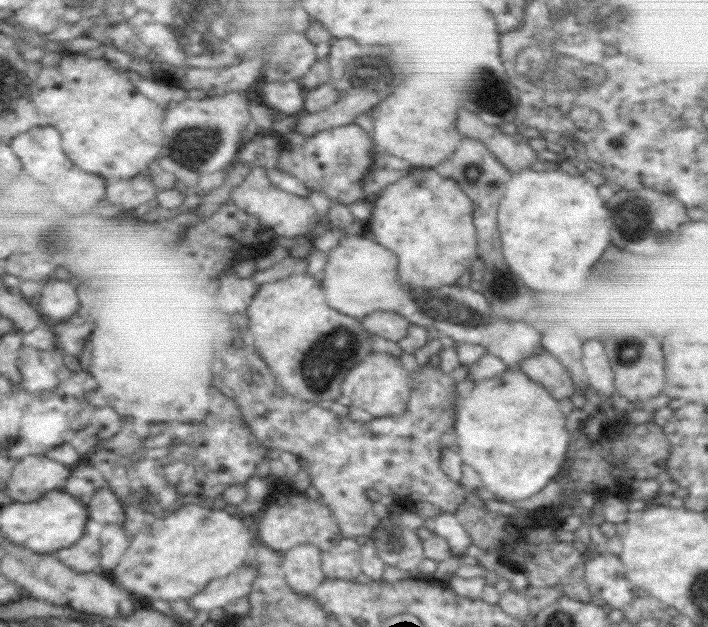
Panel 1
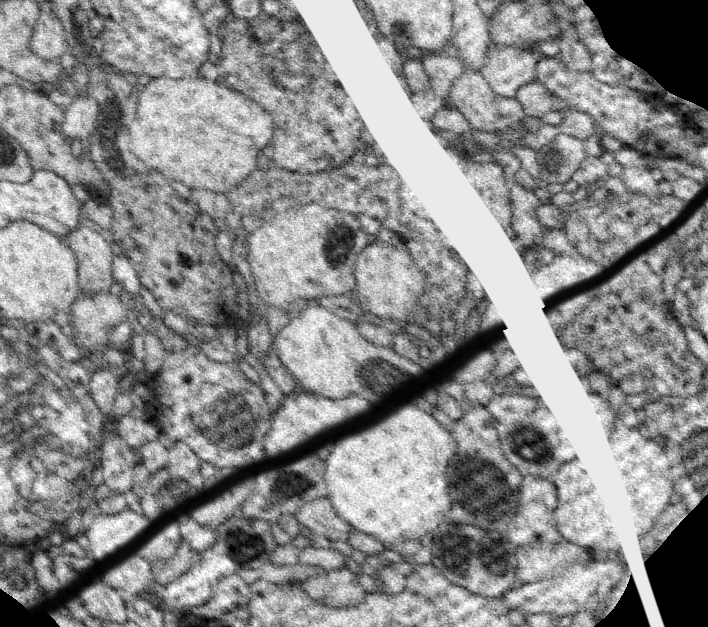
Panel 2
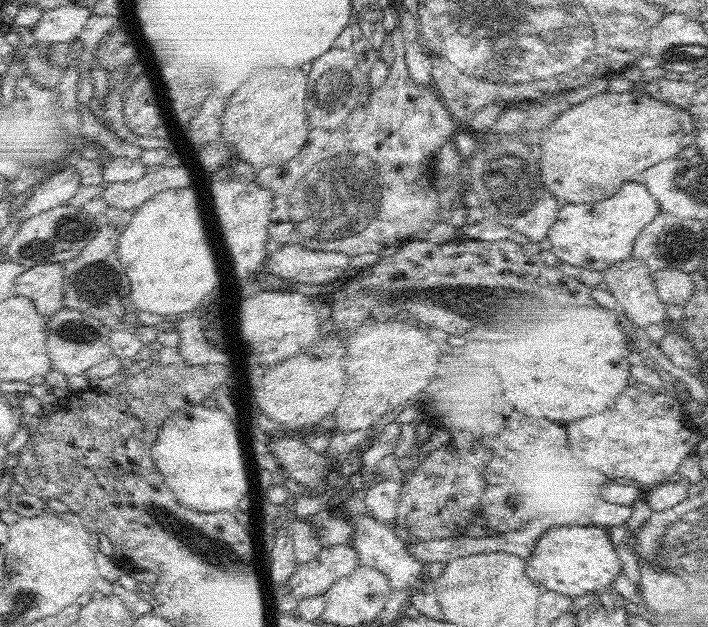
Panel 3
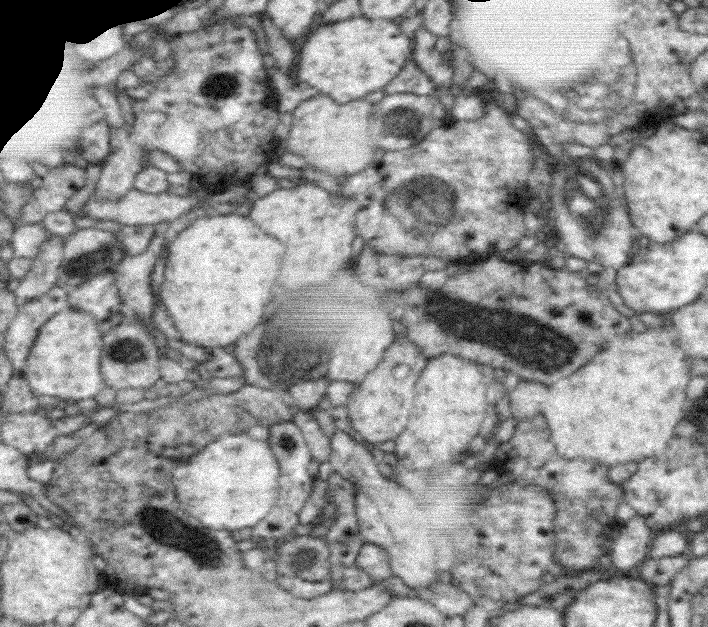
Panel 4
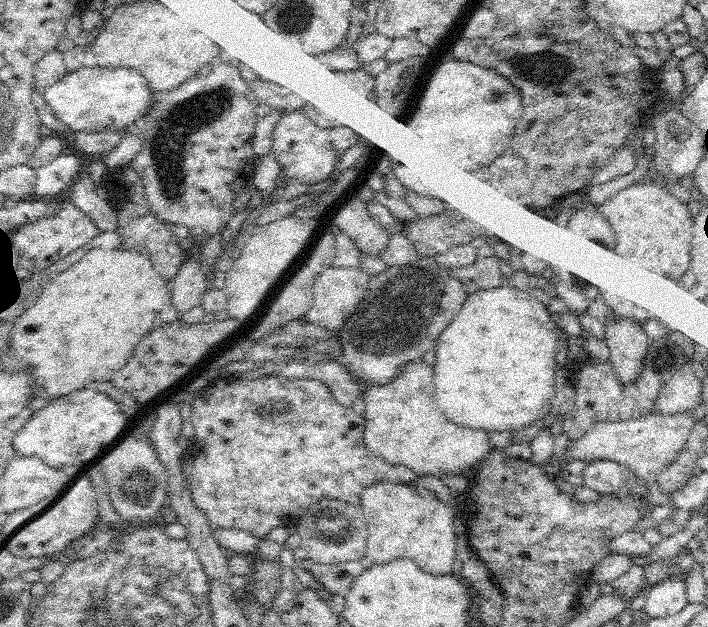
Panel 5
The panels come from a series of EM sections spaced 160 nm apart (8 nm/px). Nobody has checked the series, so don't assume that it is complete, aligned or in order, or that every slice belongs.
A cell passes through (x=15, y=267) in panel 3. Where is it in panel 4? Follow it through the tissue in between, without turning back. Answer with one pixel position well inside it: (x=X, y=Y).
(x=23, y=331)

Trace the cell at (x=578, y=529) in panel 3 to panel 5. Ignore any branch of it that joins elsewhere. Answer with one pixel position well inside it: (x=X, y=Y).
(x=103, y=99)

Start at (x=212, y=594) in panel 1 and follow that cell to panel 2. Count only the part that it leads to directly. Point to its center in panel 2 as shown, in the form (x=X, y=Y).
(x=471, y=36)

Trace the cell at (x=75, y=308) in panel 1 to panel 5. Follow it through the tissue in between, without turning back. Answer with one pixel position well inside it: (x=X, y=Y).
(x=7, y=393)

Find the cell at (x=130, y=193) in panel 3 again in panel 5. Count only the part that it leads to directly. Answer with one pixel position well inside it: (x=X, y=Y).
(x=644, y=446)

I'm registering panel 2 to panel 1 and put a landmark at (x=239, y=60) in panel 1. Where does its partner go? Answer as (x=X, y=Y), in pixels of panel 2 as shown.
(x=79, y=410)

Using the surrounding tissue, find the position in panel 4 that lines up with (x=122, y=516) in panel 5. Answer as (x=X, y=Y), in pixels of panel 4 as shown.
(x=597, y=153)

